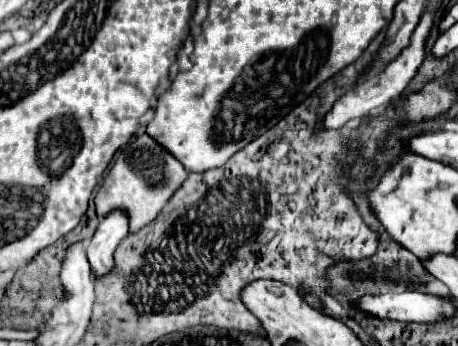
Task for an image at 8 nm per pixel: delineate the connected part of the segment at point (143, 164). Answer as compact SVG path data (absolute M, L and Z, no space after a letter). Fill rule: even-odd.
M141 135L131 141L131 147L125 147L121 151L109 175L105 177L101 191L97 191L95 195L97 217L103 219L111 211L119 209L129 217L129 233L141 231L159 217L159 211L163 211L167 199L171 199L171 195L183 185L185 179L187 179L185 167L161 145L149 139L149 135Z

